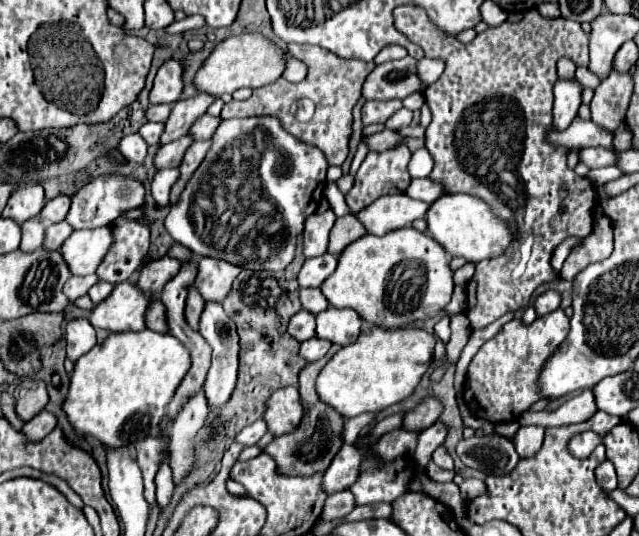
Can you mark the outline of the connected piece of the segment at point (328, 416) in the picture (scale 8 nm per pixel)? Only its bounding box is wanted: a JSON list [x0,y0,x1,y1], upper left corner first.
[264,345,344,477]

